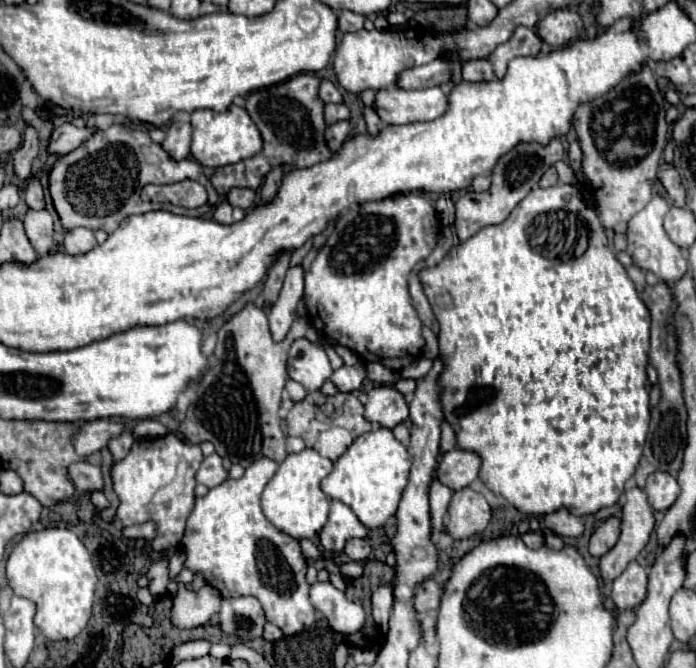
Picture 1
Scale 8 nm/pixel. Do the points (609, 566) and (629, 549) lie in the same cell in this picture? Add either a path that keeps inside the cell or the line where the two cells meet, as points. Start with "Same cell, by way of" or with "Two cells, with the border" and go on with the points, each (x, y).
Same cell, by way of (607, 564)

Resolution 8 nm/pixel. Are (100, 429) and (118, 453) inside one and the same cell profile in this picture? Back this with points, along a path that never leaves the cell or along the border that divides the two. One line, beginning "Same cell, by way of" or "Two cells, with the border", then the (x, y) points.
Two cells, with the border (107, 448), (108, 443), (112, 439), (115, 439), (117, 436), (122, 435), (122, 433), (125, 433), (127, 430), (130, 430)

